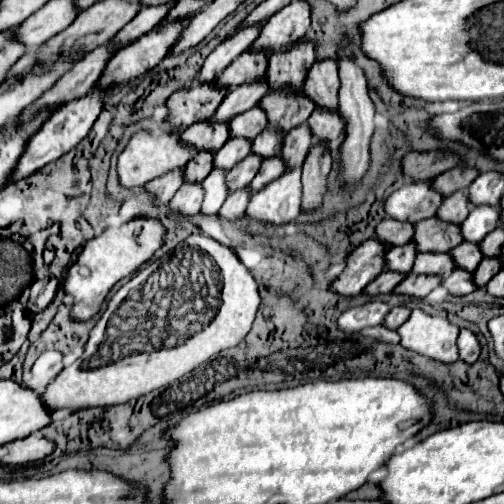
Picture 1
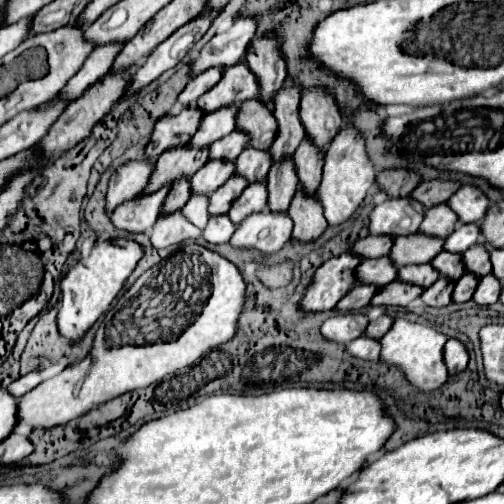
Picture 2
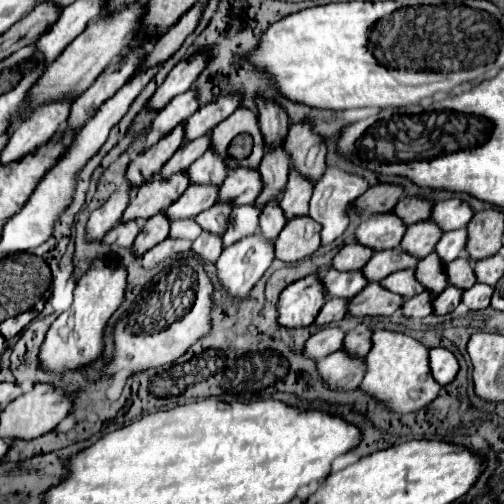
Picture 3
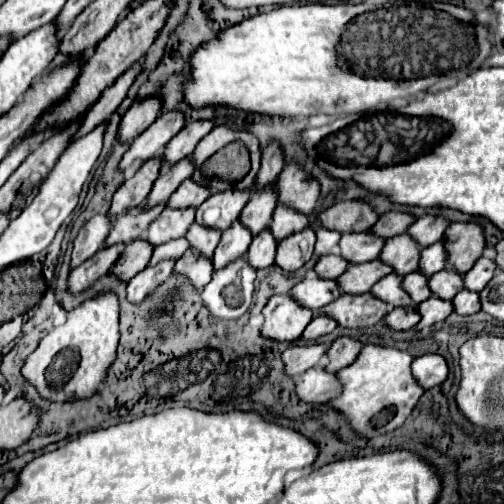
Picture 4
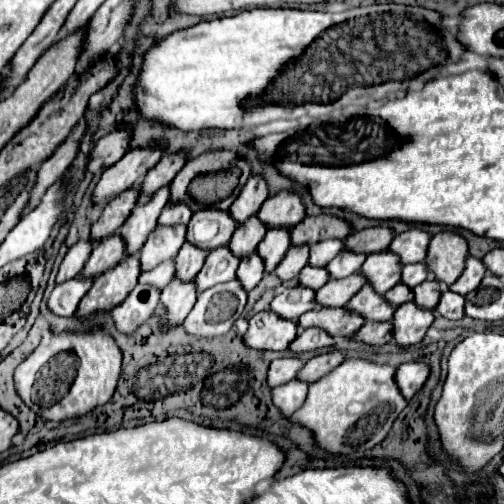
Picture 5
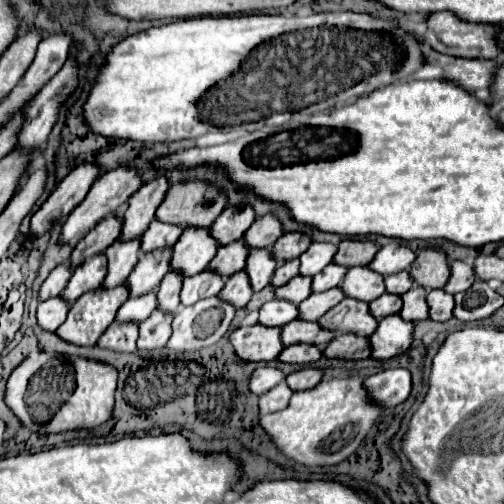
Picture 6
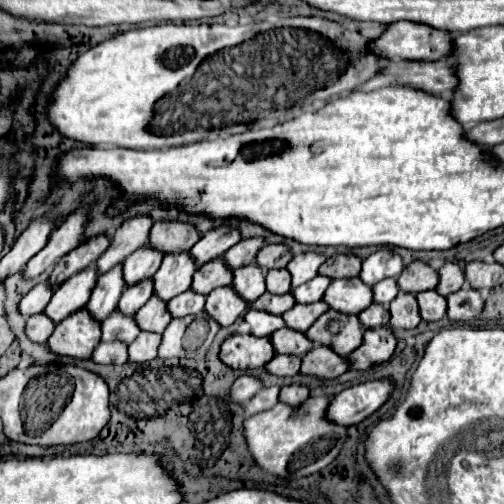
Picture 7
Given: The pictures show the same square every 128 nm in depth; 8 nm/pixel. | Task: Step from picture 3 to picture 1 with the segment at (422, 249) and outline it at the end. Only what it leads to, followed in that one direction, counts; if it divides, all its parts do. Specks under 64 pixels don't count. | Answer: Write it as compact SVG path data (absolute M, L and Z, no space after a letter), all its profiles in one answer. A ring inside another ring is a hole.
M454 192L446 196L444 204L440 206L440 212L436 212L436 216L440 216L442 220L454 222L454 224L462 224L468 214L470 214L468 192Z

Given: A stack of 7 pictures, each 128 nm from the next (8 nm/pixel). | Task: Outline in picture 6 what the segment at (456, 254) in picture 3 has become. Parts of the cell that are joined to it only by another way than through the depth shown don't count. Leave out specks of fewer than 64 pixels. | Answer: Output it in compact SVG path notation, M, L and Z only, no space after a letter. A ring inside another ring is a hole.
M402 270L402 272L398 272L398 274L386 276L386 278L384 278L384 284L386 284L386 292L404 294L404 292L408 292L408 290L414 286L414 280L412 280L412 276L410 276L408 270Z

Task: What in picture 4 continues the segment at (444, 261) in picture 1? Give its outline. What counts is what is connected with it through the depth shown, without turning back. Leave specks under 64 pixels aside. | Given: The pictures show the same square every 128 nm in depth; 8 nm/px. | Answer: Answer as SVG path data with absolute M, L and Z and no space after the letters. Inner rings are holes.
M392 272L392 274L384 276L382 280L378 280L378 282L374 284L372 292L374 292L374 296L378 296L380 300L388 302L392 308L396 308L396 306L408 306L408 304L412 304L412 298L410 298L410 294L404 290L402 280L404 280L404 276L396 276L396 272Z

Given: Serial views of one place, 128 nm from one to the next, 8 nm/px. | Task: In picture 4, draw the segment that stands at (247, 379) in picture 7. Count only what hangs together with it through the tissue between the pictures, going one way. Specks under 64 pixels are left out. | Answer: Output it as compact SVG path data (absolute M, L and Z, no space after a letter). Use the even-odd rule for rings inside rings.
M308 342L308 344L296 344L290 346L288 350L284 350L282 360L288 368L290 376L298 376L302 372L306 372L308 368L316 366L316 362L320 362L328 352L326 344L318 344L318 342Z

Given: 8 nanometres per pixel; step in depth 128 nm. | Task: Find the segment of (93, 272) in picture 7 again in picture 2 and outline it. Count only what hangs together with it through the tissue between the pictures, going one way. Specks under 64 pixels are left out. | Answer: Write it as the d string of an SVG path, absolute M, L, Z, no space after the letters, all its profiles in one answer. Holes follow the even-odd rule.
M188 144L162 152L156 160L156 176L152 176L144 194L154 192L164 184L172 184L176 176L194 176L194 172L208 162L208 152L208 148L190 148Z

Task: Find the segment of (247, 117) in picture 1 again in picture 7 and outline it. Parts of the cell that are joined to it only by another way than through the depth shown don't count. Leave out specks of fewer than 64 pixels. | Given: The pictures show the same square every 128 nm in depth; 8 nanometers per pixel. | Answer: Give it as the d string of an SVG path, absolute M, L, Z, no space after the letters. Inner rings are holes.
M144 244L136 252L132 252L128 256L128 260L124 260L124 280L126 280L126 284L136 284L142 278L154 276L156 270L162 264L162 258L164 258L164 254L160 250L150 248L148 244Z

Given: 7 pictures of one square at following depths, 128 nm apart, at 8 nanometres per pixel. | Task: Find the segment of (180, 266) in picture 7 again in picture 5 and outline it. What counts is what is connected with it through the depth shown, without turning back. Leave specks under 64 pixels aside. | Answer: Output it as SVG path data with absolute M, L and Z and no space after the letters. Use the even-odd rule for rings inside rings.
M208 206L192 214L192 220L188 222L186 240L192 244L200 244L200 248L212 250L220 244L228 244L234 230L236 222L232 220L230 212Z

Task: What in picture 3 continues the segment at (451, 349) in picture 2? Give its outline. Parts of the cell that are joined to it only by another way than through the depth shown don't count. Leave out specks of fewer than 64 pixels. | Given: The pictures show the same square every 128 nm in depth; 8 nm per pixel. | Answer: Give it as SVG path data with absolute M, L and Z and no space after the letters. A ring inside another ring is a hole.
M432 348L430 350L430 360L432 360L432 374L436 376L436 380L446 386L448 382L452 382L460 370L460 364L456 360L456 356L448 350L448 348Z

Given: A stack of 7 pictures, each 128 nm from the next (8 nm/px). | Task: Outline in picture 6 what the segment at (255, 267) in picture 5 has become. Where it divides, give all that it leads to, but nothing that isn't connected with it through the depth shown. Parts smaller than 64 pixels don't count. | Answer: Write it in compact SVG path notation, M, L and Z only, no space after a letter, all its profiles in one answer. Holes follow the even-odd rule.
M240 270L236 274L232 274L226 282L226 286L220 292L220 298L236 304L236 308L242 308L248 304L252 296L252 286L250 286L250 278L246 274L246 270Z

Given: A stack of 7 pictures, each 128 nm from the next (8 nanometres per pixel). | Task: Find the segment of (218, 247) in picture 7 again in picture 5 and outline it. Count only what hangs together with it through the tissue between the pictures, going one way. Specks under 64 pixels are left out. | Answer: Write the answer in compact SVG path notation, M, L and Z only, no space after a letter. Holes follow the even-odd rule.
M250 176L246 186L242 188L240 196L230 206L232 218L236 222L244 222L248 216L256 214L260 210L260 204L268 198L268 194L270 192L268 192L268 184L266 184L264 176Z

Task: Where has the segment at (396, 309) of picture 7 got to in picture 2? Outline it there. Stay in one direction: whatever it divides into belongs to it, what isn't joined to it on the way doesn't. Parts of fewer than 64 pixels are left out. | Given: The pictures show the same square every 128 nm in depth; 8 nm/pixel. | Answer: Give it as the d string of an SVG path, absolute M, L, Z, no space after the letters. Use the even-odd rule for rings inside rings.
M484 242L474 244L472 248L468 248L468 252L462 254L466 268L478 276L486 276L492 272L492 264L490 264L490 252L488 246Z

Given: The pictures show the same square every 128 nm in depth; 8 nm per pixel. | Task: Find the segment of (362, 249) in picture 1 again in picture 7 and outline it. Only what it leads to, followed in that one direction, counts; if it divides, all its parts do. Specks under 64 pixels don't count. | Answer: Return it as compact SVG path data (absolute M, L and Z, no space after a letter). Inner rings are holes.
M232 334L224 340L220 358L224 364L240 370L260 368L274 358L274 348L268 336L254 336L254 334Z

